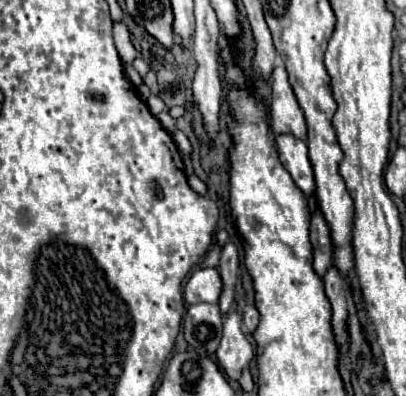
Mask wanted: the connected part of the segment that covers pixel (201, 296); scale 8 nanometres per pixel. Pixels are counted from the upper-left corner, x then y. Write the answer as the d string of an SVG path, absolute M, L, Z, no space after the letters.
M201 268L191 274L191 278L185 284L185 302L187 304L197 304L197 302L207 302L215 304L221 294L221 278L217 268Z

